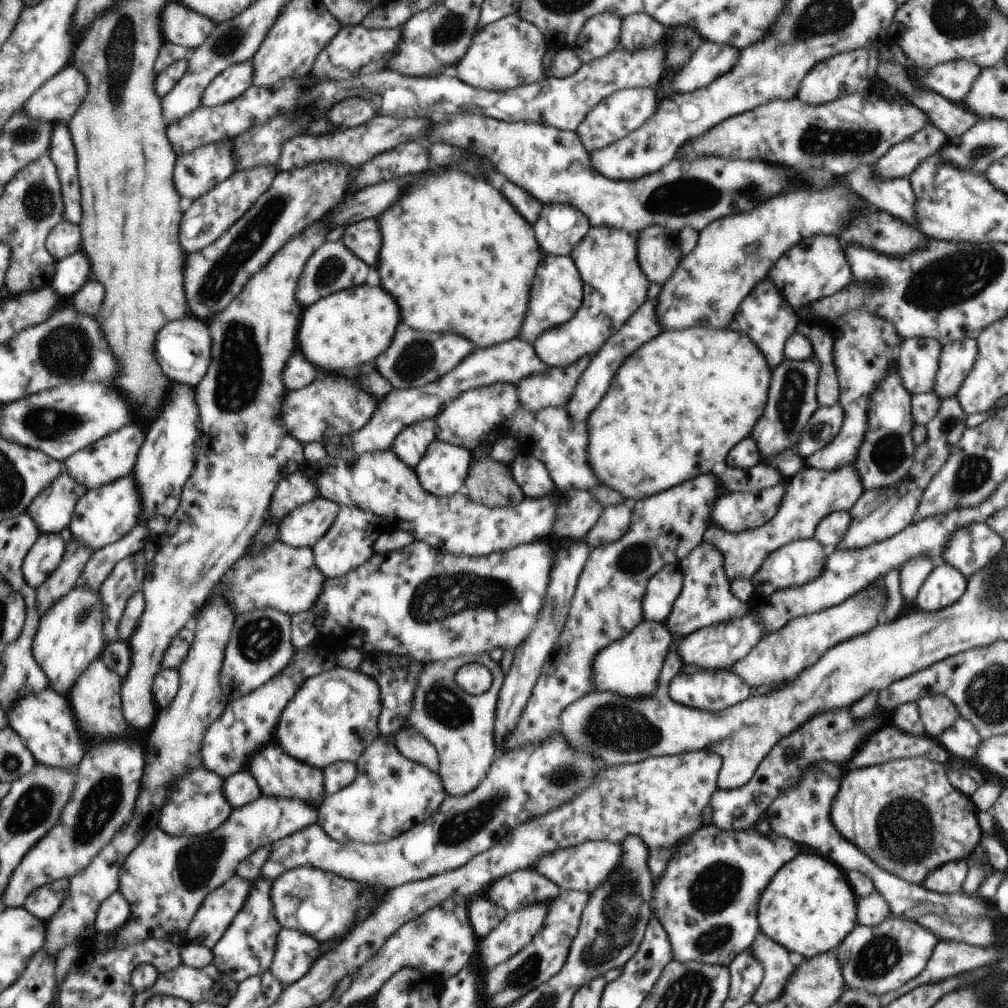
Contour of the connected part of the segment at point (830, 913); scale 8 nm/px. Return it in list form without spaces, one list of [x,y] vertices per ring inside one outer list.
[[[798,854],[794,860],[784,863],[784,866],[771,878],[768,886],[764,889],[759,900],[759,907],[757,910],[757,919],[759,922],[759,930],[762,931],[766,936],[769,936],[774,942],[781,944],[785,949],[790,952],[798,952],[804,959],[812,958],[813,956],[819,955],[823,952],[831,951],[840,946],[840,943],[848,936],[849,932],[857,925],[857,895],[853,890],[852,886],[847,880],[846,872],[840,867],[836,866],[828,859],[816,854]]]

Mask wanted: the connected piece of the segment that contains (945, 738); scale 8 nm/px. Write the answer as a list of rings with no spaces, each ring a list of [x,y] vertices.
[[[960,716],[949,729],[939,736],[938,742],[950,752],[951,757],[957,756],[970,760],[970,758],[975,758],[982,738],[976,727]]]

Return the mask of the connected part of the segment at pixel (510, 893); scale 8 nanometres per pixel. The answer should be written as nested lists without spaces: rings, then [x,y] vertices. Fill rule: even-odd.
[[[530,869],[511,872],[491,884],[486,896],[507,912],[517,913],[532,905],[551,905],[561,888]]]

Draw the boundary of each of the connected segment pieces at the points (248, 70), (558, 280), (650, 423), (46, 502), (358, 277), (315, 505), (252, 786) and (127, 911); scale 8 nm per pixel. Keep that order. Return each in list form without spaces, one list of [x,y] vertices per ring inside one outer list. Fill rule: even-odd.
[[[253,60],[224,69],[202,93],[201,104],[205,107],[215,107],[236,100],[251,88],[254,76]]]
[[[547,255],[538,266],[538,272],[532,284],[528,314],[524,316],[524,326],[520,328],[518,338],[533,344],[544,332],[572,320],[581,307],[582,301],[583,282],[572,257],[570,255]]]
[[[690,328],[690,330],[674,330],[674,332],[662,332],[660,336],[652,338],[652,342],[646,342],[636,354],[632,354],[618,370],[616,378],[612,380],[610,390],[600,400],[596,410],[589,414],[588,418],[588,442],[587,461],[592,472],[599,482],[619,492],[627,501],[634,503],[647,499],[652,495],[664,492],[673,486],[682,484],[691,478],[704,473],[712,473],[712,468],[726,460],[726,456],[734,446],[750,436],[758,419],[764,414],[769,393],[771,368],[767,365],[764,353],[756,348],[754,342],[750,342],[748,336],[730,332],[730,330],[708,330],[708,328]]]
[[[64,468],[56,482],[35,498],[26,513],[30,515],[40,533],[60,535],[70,524],[78,502],[87,491]]]
[[[341,240],[336,242],[324,242],[319,246],[314,254],[306,261],[302,274],[300,275],[295,297],[304,306],[304,309],[318,302],[321,298],[331,295],[336,290],[360,286],[366,282],[370,268],[361,261]]]
[[[318,495],[296,507],[278,526],[278,538],[294,548],[312,548],[328,532],[340,504]]]
[[[238,772],[238,774],[225,778],[223,793],[226,795],[227,801],[233,809],[251,803],[252,800],[255,801],[263,795],[259,783],[248,772]]]
[[[118,890],[103,902],[95,922],[95,929],[100,933],[117,931],[131,920],[131,914],[132,910],[131,907],[128,906],[127,899],[125,899],[124,895]]]

